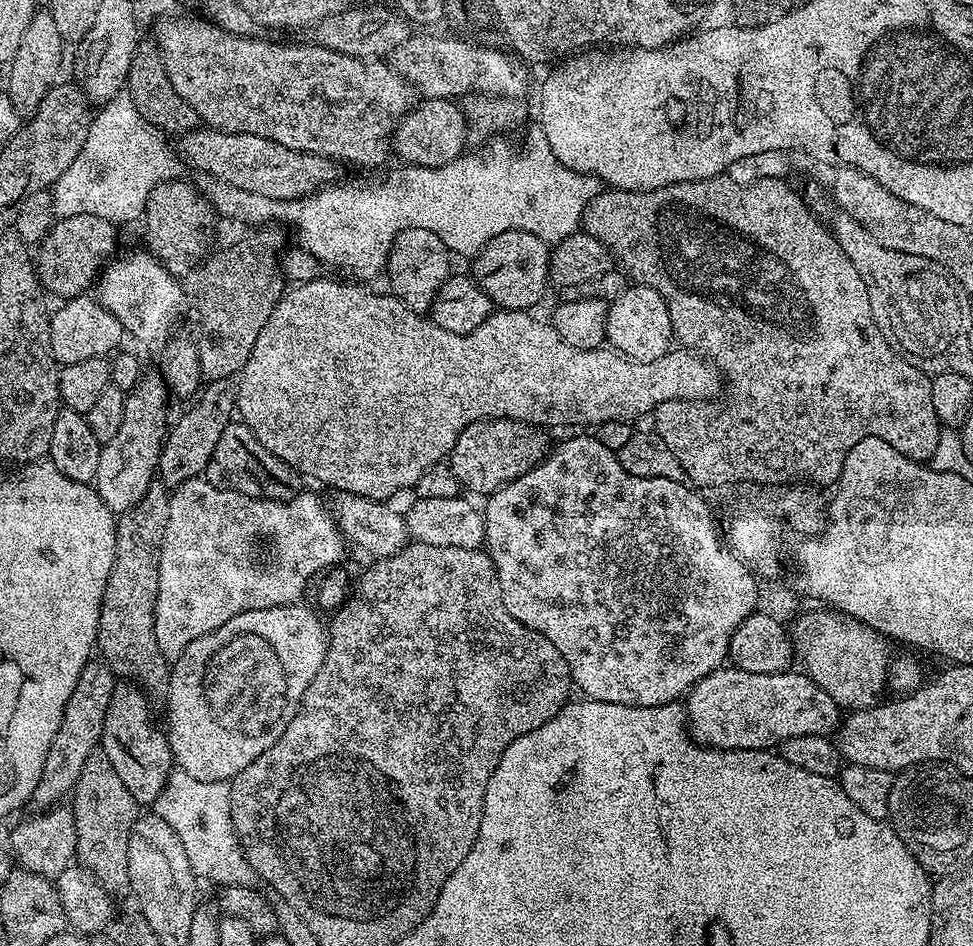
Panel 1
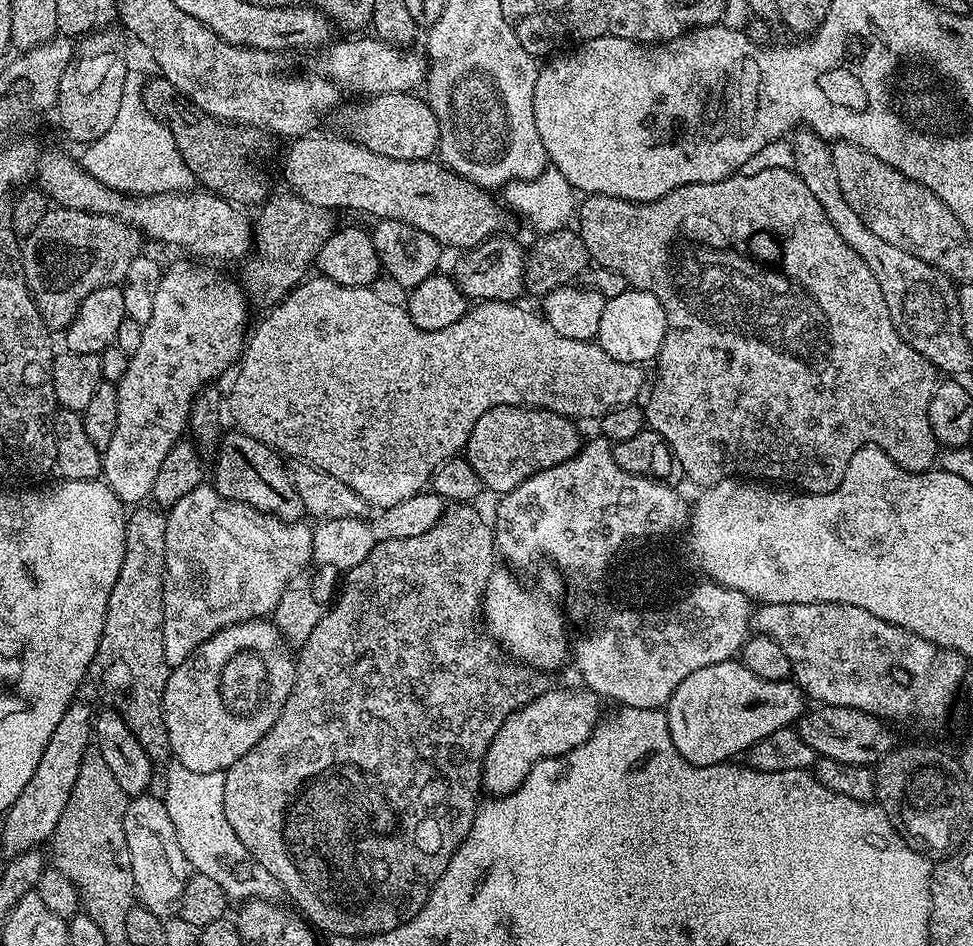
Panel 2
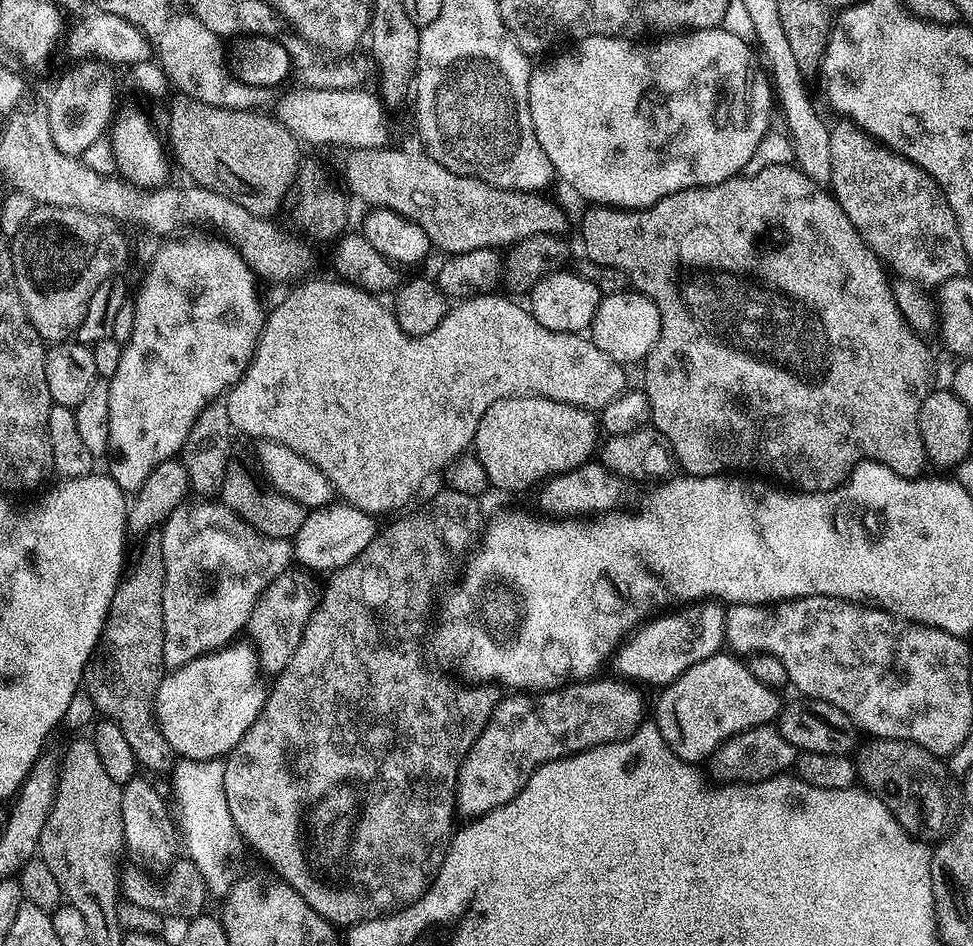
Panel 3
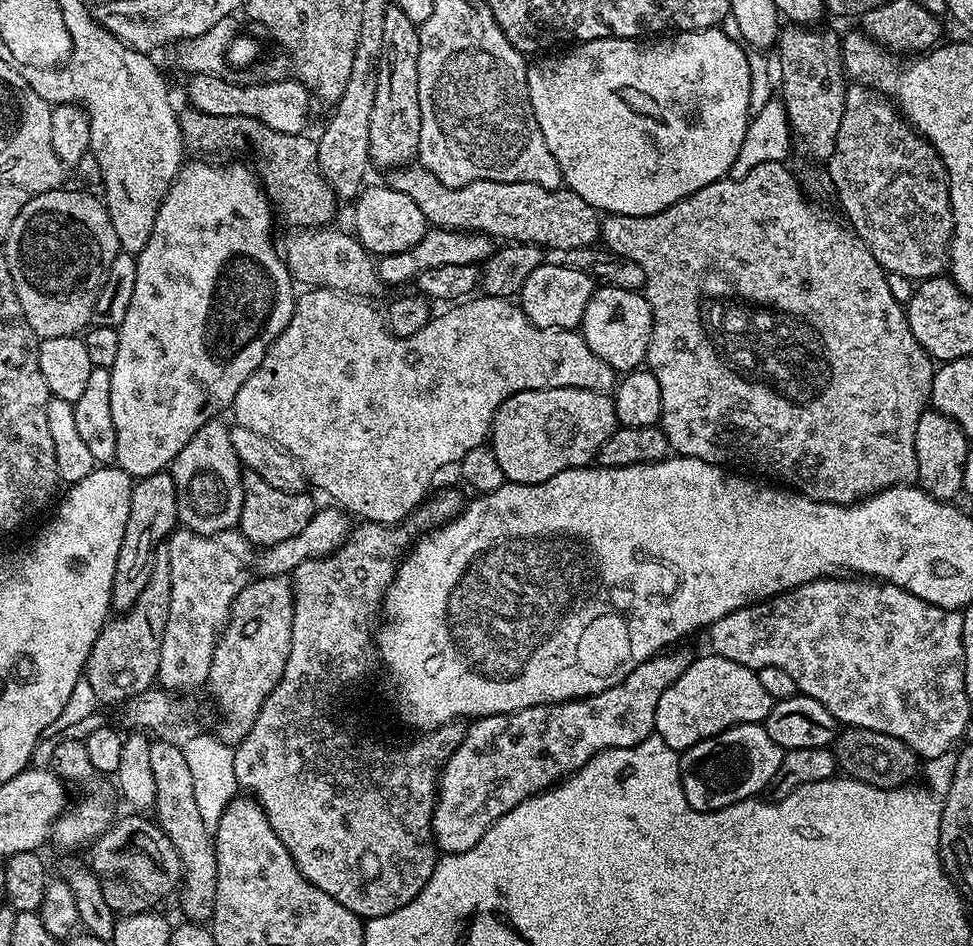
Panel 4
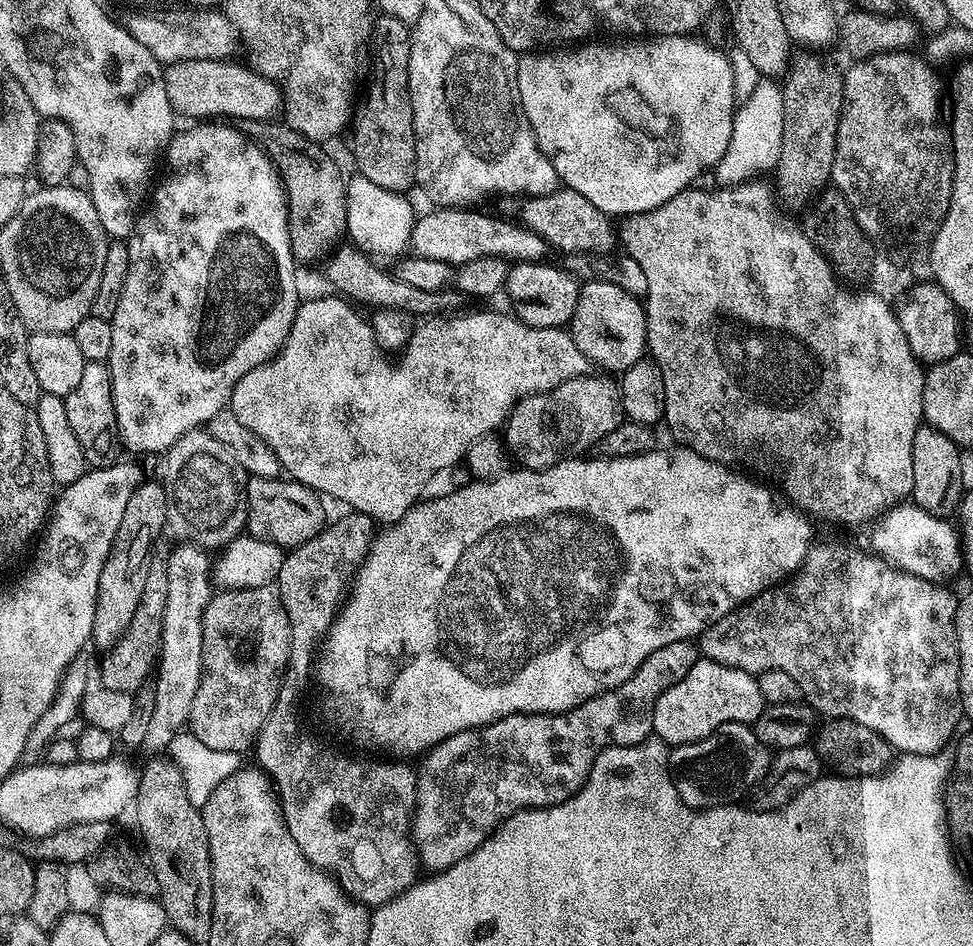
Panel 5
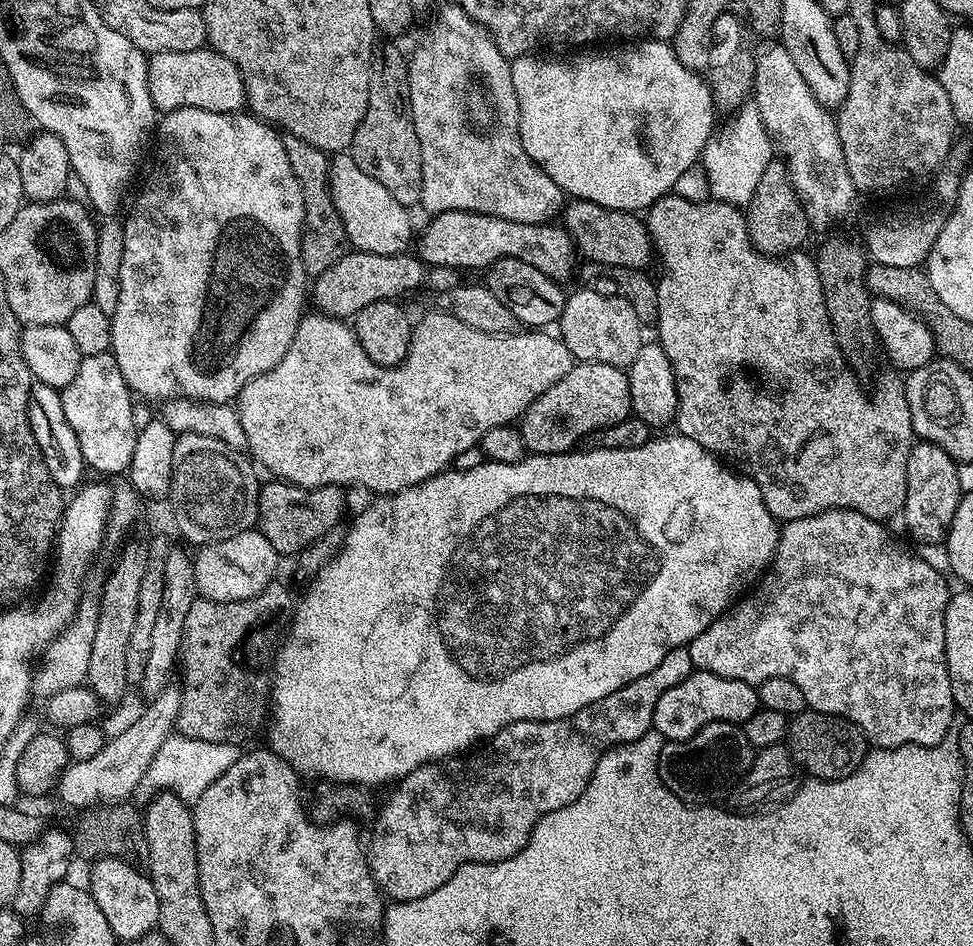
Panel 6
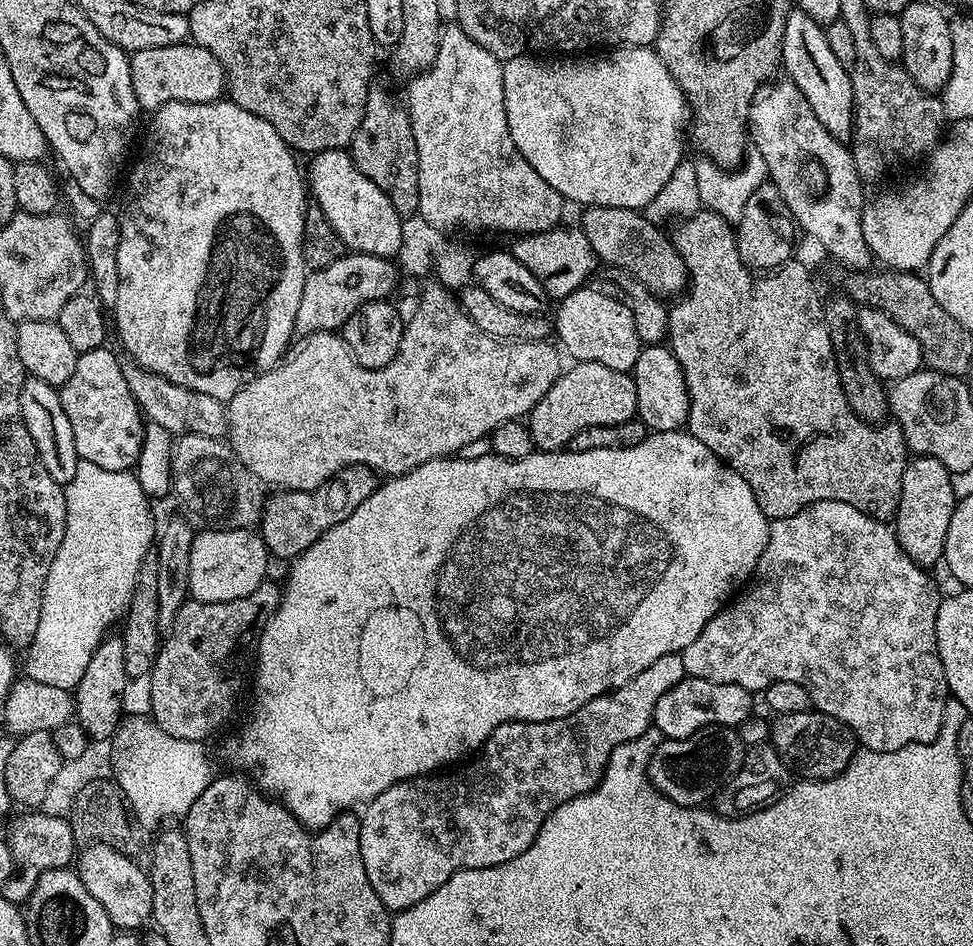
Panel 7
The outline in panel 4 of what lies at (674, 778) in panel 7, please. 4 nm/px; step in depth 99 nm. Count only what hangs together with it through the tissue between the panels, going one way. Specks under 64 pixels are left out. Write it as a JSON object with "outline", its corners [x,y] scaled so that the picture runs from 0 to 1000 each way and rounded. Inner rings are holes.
{"outline":[[[784,764],[780,765],[756,765],[753,770],[747,770],[744,774],[739,774],[737,778],[726,780],[721,784],[717,784],[713,789],[709,789],[703,795],[698,796],[699,801],[699,826],[701,827],[701,835],[705,839],[705,848],[709,848],[709,852],[718,858],[733,858],[734,856],[742,856],[746,852],[750,852],[754,848],[763,848],[771,846],[782,840],[781,837],[792,830],[795,818],[800,818],[800,810],[804,810],[804,801],[806,800],[807,792],[800,789],[800,784],[795,784],[795,780],[791,780],[791,776],[787,776]]]}

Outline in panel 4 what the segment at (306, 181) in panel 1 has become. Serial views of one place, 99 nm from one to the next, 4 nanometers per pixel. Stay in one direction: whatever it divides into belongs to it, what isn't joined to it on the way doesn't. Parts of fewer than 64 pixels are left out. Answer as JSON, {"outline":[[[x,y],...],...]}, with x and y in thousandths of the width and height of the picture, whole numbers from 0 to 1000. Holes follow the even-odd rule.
{"outline":[[[416,175],[414,178],[404,178],[398,183],[397,193],[400,199],[409,201],[413,205],[417,205],[421,209],[425,209],[425,214],[430,214],[430,222],[434,222],[434,226],[440,232],[441,238],[445,241],[461,241],[468,245],[496,245],[498,249],[513,252],[518,256],[546,256],[558,260],[560,263],[572,262],[576,266],[588,266],[591,262],[604,262],[608,257],[617,254],[617,235],[618,225],[610,219],[606,218],[606,214],[602,214],[602,209],[598,209],[594,205],[590,205],[583,198],[558,199],[552,195],[545,192],[504,192],[503,190],[492,190],[491,192],[483,192],[474,199],[460,199],[454,192],[450,192],[450,188],[446,188],[438,179],[431,175]]]}

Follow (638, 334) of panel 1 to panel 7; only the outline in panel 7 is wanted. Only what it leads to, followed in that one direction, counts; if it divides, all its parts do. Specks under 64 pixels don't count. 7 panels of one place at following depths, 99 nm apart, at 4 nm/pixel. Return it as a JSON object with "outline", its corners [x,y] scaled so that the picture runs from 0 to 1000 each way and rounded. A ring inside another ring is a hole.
{"outline":[[[608,303],[590,307],[575,318],[572,326],[576,327],[569,333],[569,351],[572,356],[576,354],[575,367],[581,373],[584,371],[589,382],[615,383],[615,387],[627,387],[627,391],[649,394],[660,367],[652,345],[652,332],[647,332],[640,316],[624,313]]]}

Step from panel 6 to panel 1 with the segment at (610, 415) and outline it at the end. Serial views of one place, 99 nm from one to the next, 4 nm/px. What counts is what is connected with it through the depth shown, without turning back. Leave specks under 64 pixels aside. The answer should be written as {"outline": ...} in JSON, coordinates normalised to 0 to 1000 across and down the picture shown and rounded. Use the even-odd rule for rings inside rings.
{"outline":[[[492,444],[479,450],[462,479],[462,489],[474,517],[482,516],[494,526],[501,526],[517,512],[536,505],[536,501],[563,481],[565,468],[559,460],[558,451],[531,444]]]}

